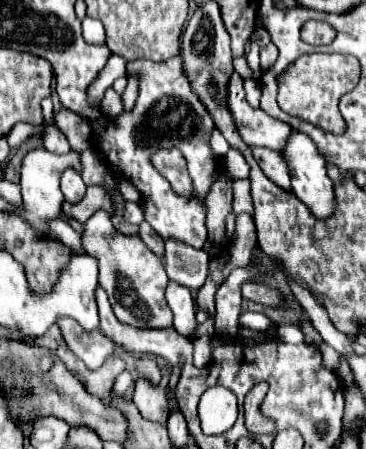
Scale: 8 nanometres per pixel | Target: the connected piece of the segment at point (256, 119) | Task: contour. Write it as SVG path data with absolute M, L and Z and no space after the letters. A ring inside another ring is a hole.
M233 73L229 81L229 109L245 143L273 151L283 151L283 147L287 147L293 129L287 123L269 117L263 109L253 109L247 103L243 77L239 73Z

